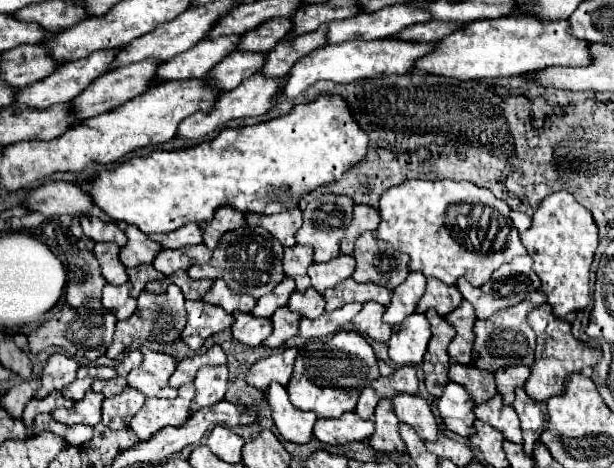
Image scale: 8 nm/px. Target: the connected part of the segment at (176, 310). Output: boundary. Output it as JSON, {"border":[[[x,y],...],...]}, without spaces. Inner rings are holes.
{"border":[[[171,284],[163,294],[149,294],[149,292],[141,292],[139,296],[139,306],[135,310],[135,314],[125,320],[125,322],[117,322],[115,326],[115,334],[113,334],[113,342],[107,348],[107,358],[117,360],[129,346],[133,340],[161,340],[161,342],[173,342],[179,338],[181,330],[185,328],[185,308],[183,308],[183,294],[181,290]]]}

